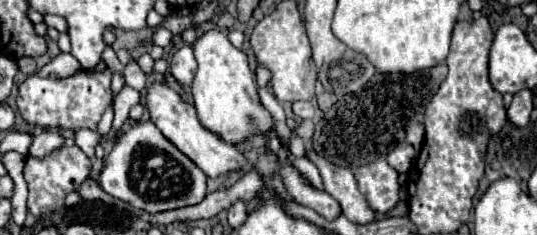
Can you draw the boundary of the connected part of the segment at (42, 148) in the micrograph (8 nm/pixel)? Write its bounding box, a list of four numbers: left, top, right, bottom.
[29,130,65,156]

